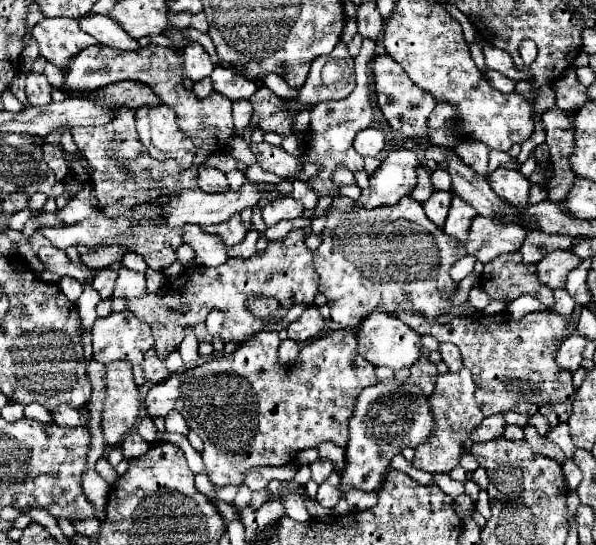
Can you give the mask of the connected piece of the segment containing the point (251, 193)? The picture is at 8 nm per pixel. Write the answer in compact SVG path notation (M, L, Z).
M245 181L239 189L229 189L229 191L221 191L221 193L203 193L199 189L195 191L185 191L185 195L181 195L179 199L173 197L173 203L165 203L163 211L165 211L165 223L169 227L181 227L185 223L197 223L197 225L213 225L213 223L223 223L229 221L229 217L233 213L239 213L245 207L255 207L259 203L259 199L263 197L263 193L275 189L275 185L267 185L261 187L255 181Z

